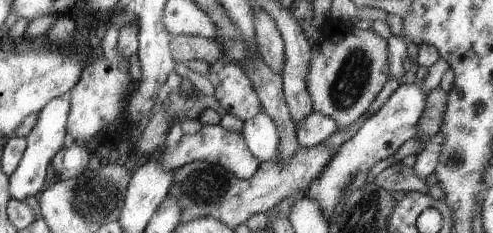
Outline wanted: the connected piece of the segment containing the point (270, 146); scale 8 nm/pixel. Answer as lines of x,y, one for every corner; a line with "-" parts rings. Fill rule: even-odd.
263,111
244,122
241,133
259,162
277,159
279,131

